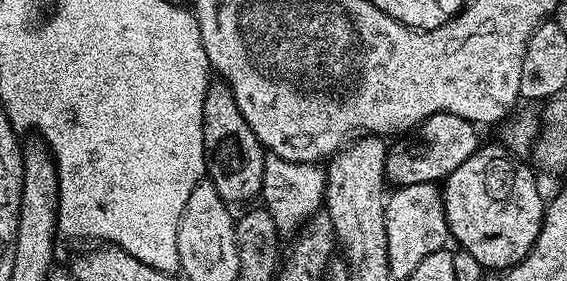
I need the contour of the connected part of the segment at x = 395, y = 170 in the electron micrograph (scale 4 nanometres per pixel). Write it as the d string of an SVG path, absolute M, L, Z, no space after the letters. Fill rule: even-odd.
M453 114L430 116L421 122L414 132L397 137L389 145L384 169L385 179L396 188L423 182L443 183L444 179L450 176L450 172L454 172L454 168L466 164L466 160L470 160L470 156L474 156L474 152L480 149L482 139L476 130L479 130L477 123L462 120L462 116Z

